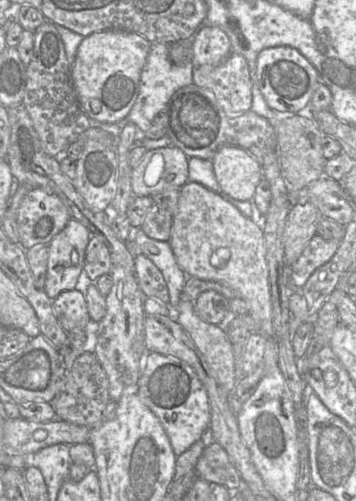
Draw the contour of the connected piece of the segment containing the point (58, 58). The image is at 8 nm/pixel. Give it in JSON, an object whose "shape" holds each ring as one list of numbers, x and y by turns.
{"shape":[[45,21,34,32,33,55,26,67,26,85,22,104,26,108,41,147,46,154,62,161,69,145,90,127,90,117,83,110,75,91,71,66,56,25]]}

